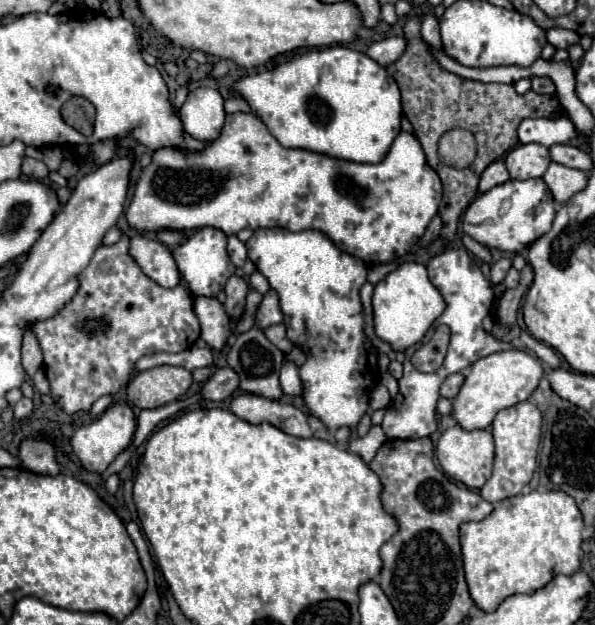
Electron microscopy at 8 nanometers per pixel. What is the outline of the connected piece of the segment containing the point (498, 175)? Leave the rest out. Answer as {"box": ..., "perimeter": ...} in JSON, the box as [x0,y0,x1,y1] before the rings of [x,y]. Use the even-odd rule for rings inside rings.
{"box":[478,160,510,192],"perimeter":[[[496,160],[496,162],[492,162],[492,164],[482,172],[478,190],[480,190],[480,192],[488,192],[490,188],[494,188],[494,186],[498,186],[498,184],[504,184],[506,180],[510,180],[508,170],[506,170],[506,166],[504,166],[502,160]]]}

